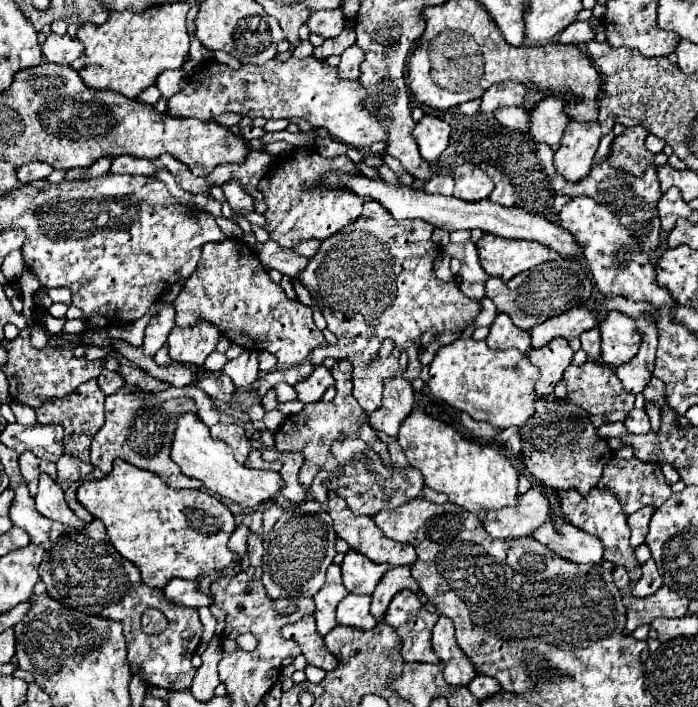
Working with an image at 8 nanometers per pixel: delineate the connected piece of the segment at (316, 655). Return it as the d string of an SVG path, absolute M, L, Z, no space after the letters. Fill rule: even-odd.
M304 616L300 622L286 624L280 632L284 638L292 638L300 644L308 664L318 666L322 670L334 670L338 666L338 660L324 646L324 638L316 632L314 616Z

